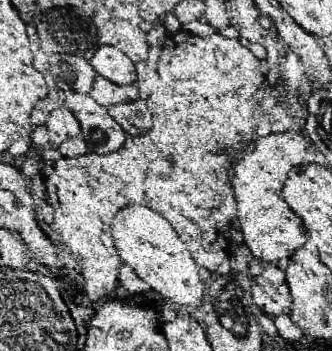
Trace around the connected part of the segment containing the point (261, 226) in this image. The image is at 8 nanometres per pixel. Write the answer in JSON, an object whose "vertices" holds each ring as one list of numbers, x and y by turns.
{"vertices":[[276,133,256,143,252,153,244,155,236,163,232,187,238,203,238,219,242,225,244,241,256,259,272,265,280,259,290,259,292,253,306,243,306,233,300,229,298,219,282,197,282,185,290,169,308,165,315,162,315,159,316,149,312,143,294,133]]}

